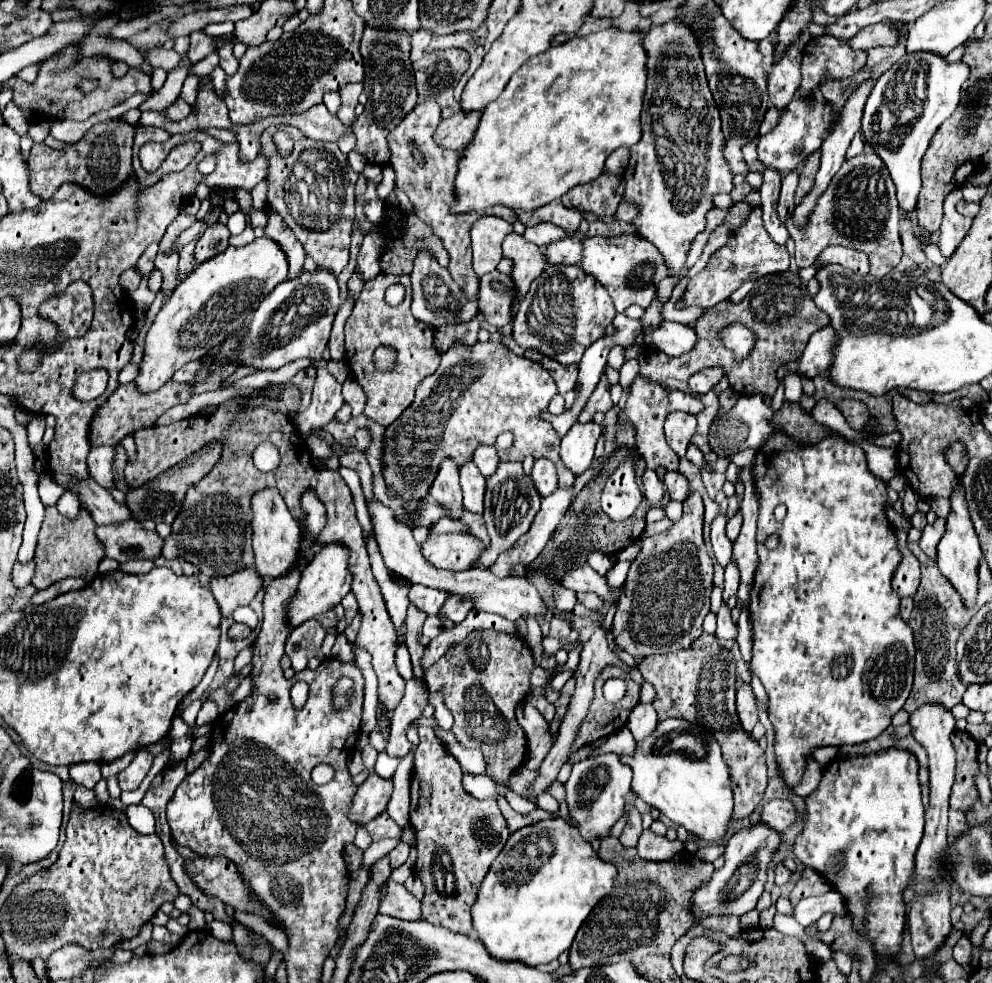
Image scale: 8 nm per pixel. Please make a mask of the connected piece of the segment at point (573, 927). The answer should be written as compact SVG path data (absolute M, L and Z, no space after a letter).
M549 818L519 828L509 836L509 842L491 864L491 870L479 888L477 904L471 910L475 934L495 958L523 960L529 966L549 964L551 960L557 960L559 954L569 950L579 926L595 904L611 892L615 878L617 866L601 860L579 830L563 818Z

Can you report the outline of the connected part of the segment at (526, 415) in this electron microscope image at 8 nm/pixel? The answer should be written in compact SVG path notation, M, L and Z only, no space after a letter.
M493 337L489 342L477 342L473 346L465 346L461 342L453 342L447 352L441 354L441 364L437 372L423 378L415 390L413 404L395 420L395 424L387 426L385 432L385 480L391 494L401 494L405 500L423 498L429 492L431 480L443 460L443 456L451 456L457 464L473 458L477 444L493 444L495 438L509 430L515 434L515 442L507 450L499 450L501 460L517 460L523 462L527 454L535 458L549 458L557 466L559 486L569 488L573 484L573 472L563 464L559 456L559 434L553 430L549 422L541 422L539 412L547 408L549 400L557 394L557 384L551 372L525 356L513 354L504 346L499 337Z

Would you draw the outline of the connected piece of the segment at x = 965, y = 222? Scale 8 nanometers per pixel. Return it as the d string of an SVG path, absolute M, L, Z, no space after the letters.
M955 188L947 198L945 198L945 216L941 222L941 236L939 236L939 248L941 254L945 256L945 260L949 260L957 246L961 244L961 240L965 238L965 234L971 228L971 218L961 216L959 212L955 212L955 204L959 202L959 190Z

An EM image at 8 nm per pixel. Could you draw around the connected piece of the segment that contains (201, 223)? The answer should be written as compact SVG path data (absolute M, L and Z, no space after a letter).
M204 219L197 220L191 227L181 233L181 236L175 242L175 250L180 253L183 246L195 239L200 230L207 227L207 224Z

